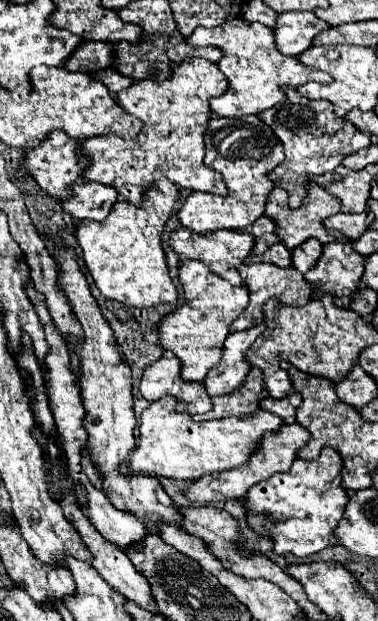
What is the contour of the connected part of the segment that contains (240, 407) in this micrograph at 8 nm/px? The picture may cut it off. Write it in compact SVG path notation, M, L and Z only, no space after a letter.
M252 369L246 377L246 383L230 393L230 395L222 395L214 399L214 409L210 413L204 415L196 415L196 421L208 421L208 419L224 419L224 417L244 417L250 415L254 411L260 409L260 401L270 397L266 385L264 385L264 377L262 377L262 369Z

